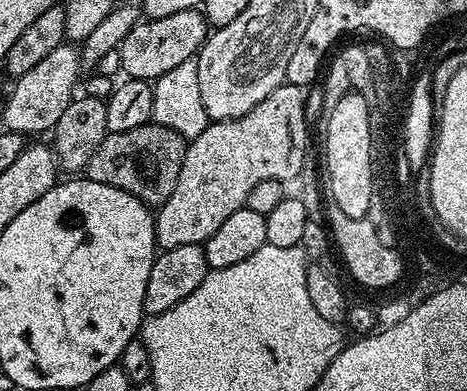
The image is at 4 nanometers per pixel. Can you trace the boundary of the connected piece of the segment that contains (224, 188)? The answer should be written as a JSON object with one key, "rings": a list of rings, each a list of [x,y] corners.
{"rings":[[[284,82],[269,94],[269,98],[257,102],[249,114],[241,114],[232,120],[216,120],[208,123],[207,128],[197,138],[192,139],[185,150],[185,158],[181,162],[181,174],[177,174],[177,186],[173,186],[173,194],[166,204],[154,213],[155,243],[160,249],[173,246],[203,245],[233,214],[233,210],[245,207],[249,198],[249,190],[257,186],[257,182],[277,180],[294,181],[302,170],[305,152],[309,149],[307,142],[307,95],[301,86]]]}

